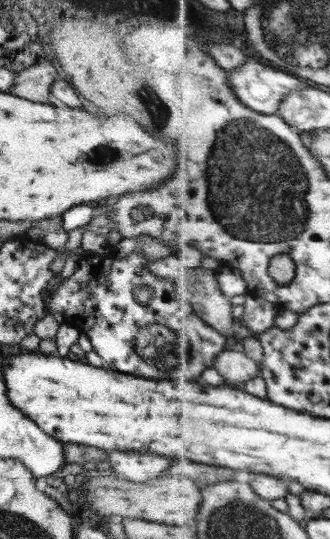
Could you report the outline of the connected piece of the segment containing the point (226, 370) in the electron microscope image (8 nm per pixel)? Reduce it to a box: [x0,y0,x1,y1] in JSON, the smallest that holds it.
[214,350,262,385]

